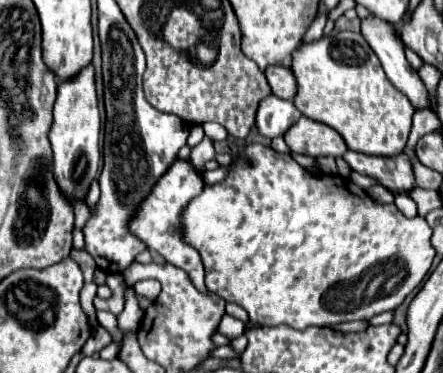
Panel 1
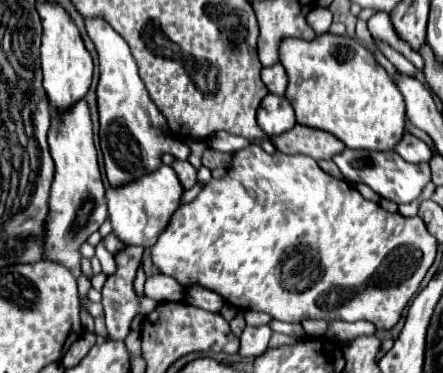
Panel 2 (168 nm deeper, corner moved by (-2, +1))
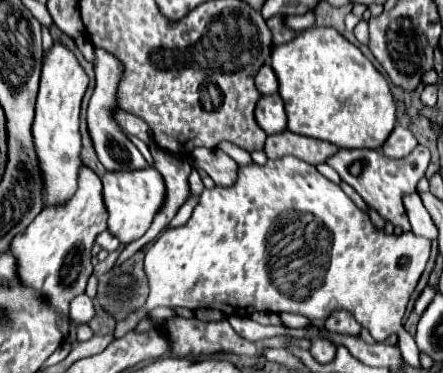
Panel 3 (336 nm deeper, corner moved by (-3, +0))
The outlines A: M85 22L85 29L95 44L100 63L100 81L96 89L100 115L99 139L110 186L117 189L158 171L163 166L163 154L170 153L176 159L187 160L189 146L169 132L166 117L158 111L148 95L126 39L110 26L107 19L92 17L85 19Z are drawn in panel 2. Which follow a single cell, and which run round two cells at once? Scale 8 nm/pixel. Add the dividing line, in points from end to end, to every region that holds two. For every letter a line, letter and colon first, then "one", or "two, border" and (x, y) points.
A: one

